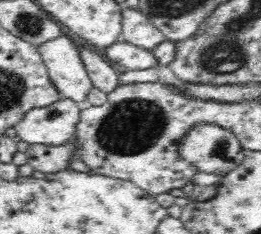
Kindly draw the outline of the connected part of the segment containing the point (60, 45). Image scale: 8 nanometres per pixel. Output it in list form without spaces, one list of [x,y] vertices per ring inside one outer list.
[[[65,35],[40,43],[37,48],[59,97],[86,105],[93,82],[82,63],[80,48]]]

